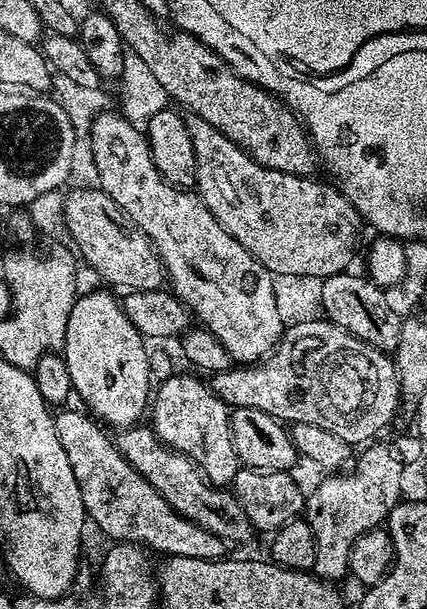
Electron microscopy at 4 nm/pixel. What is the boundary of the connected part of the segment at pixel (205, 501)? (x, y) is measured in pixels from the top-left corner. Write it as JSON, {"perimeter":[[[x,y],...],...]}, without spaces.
{"perimeter":[[[137,424],[126,429],[121,439],[115,442],[121,455],[127,459],[129,465],[153,485],[161,494],[170,508],[176,510],[182,518],[196,522],[203,530],[216,534],[222,539],[245,538],[251,534],[251,527],[234,495],[218,488],[205,480],[205,475],[198,470],[189,458],[169,449],[155,431],[145,424]]]}

